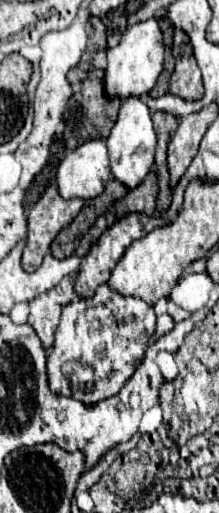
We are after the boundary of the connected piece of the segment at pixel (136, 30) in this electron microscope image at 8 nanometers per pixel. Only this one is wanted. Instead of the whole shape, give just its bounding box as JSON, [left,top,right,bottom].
[104,19,164,97]

